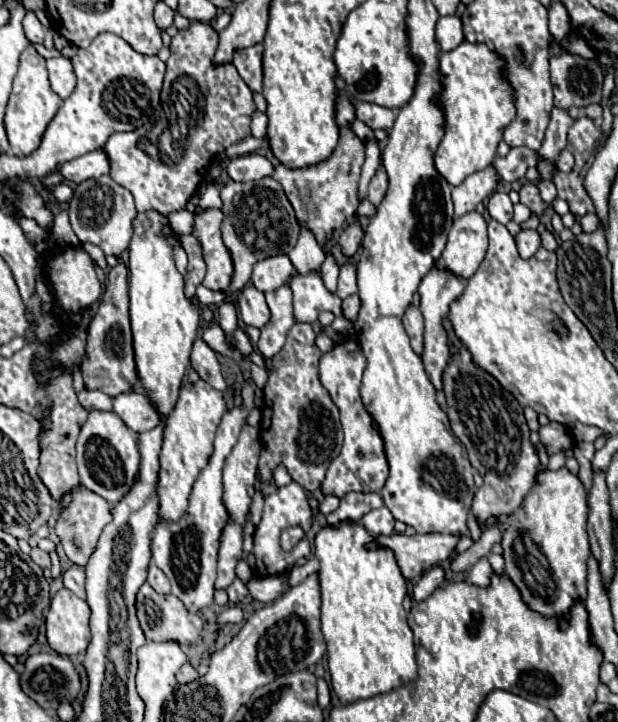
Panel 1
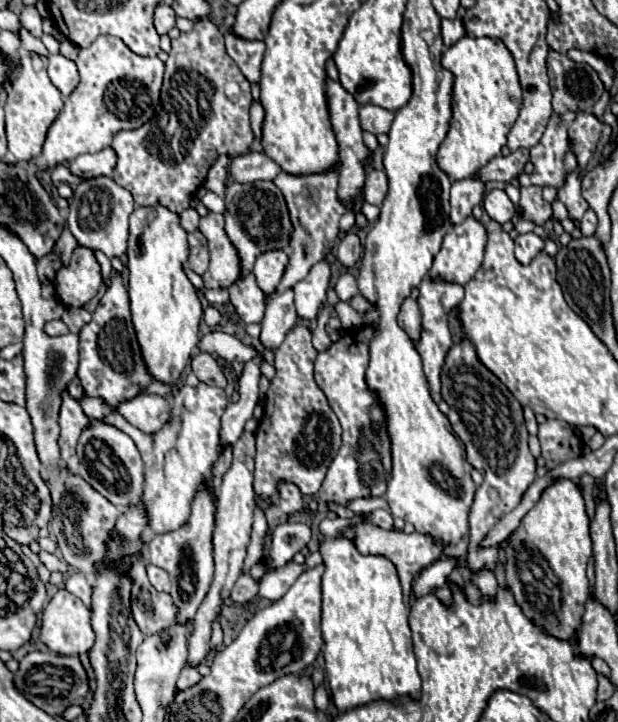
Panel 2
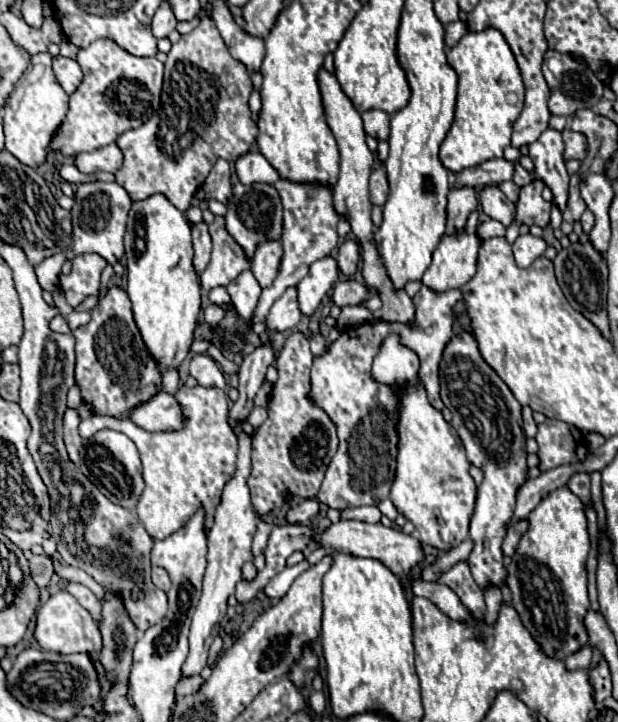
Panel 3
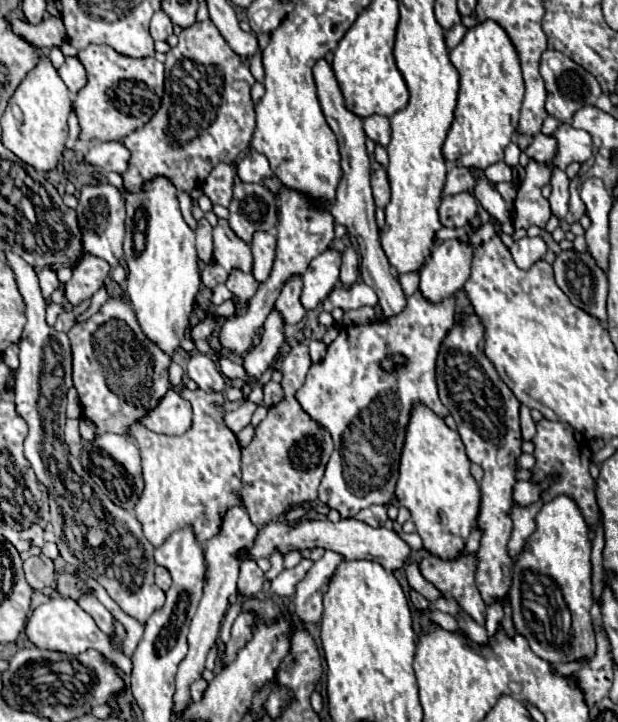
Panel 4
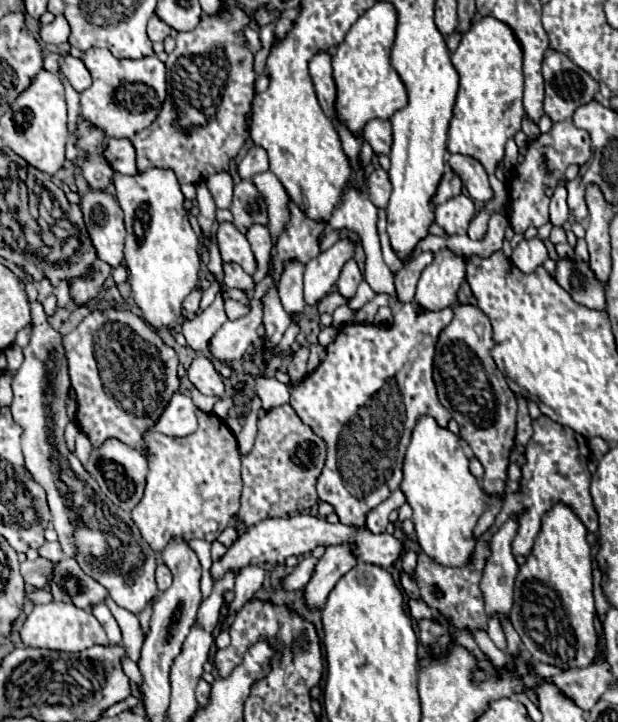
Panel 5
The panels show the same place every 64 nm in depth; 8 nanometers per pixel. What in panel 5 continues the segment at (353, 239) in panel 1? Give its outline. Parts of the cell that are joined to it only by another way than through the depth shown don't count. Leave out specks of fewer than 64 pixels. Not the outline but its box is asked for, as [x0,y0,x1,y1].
[336,260,364,300]

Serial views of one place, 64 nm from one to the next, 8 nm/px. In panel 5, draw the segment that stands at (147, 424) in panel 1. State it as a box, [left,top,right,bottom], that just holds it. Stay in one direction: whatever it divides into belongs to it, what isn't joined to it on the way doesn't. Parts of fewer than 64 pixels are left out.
[154,392,198,436]

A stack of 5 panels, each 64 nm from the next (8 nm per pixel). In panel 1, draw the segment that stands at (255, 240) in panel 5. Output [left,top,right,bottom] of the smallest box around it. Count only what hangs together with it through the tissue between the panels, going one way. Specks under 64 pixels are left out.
[252,254,294,292]

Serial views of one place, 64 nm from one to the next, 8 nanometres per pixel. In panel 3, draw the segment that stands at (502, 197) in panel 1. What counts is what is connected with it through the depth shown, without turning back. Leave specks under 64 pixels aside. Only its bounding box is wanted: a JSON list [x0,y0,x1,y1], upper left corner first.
[478,186,514,226]

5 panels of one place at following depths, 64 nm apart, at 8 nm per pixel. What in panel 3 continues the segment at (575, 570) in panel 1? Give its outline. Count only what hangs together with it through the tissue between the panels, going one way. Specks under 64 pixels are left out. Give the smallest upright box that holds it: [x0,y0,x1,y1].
[508,486,590,660]

